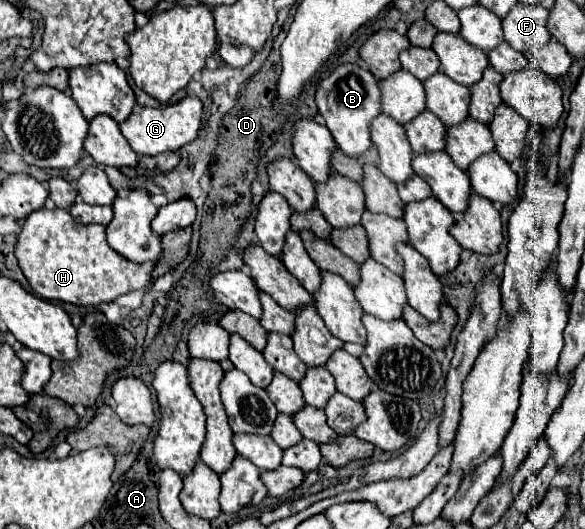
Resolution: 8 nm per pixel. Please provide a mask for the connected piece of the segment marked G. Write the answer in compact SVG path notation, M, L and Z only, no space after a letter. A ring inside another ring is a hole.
M185 96L183 100L167 104L163 108L143 108L137 104L129 114L129 118L119 124L119 128L121 134L127 138L129 146L139 156L157 156L163 152L175 152L183 144L195 140L201 126L201 114L203 114L203 104L197 96Z

